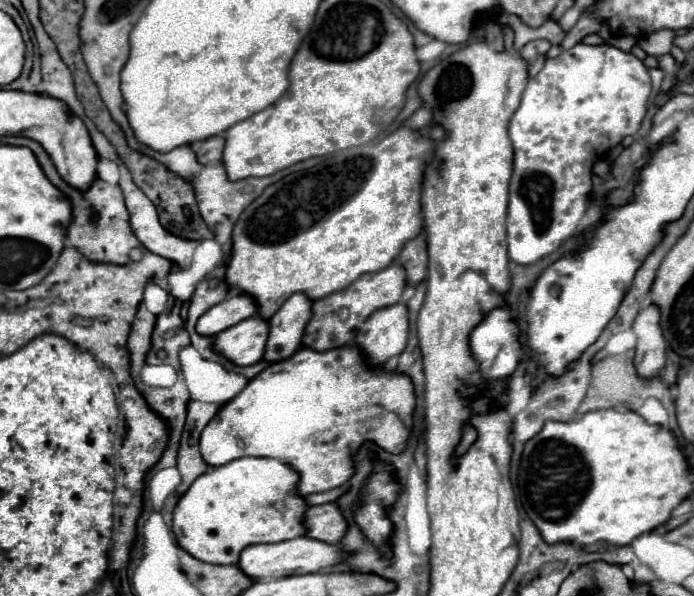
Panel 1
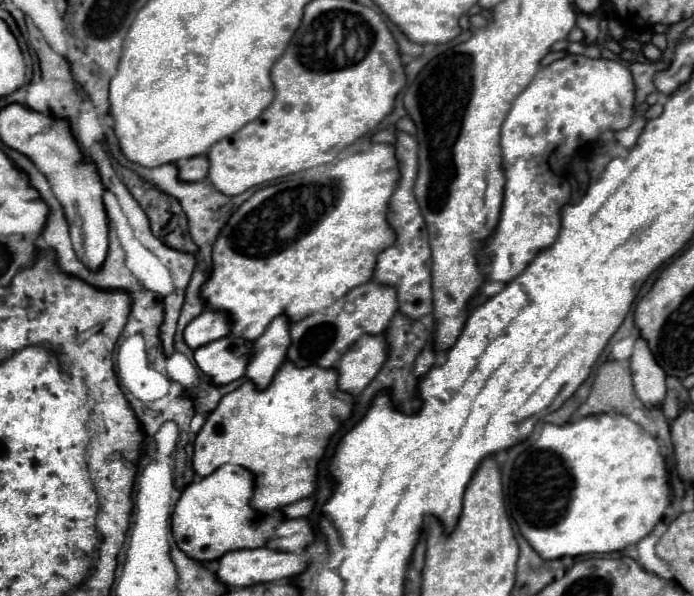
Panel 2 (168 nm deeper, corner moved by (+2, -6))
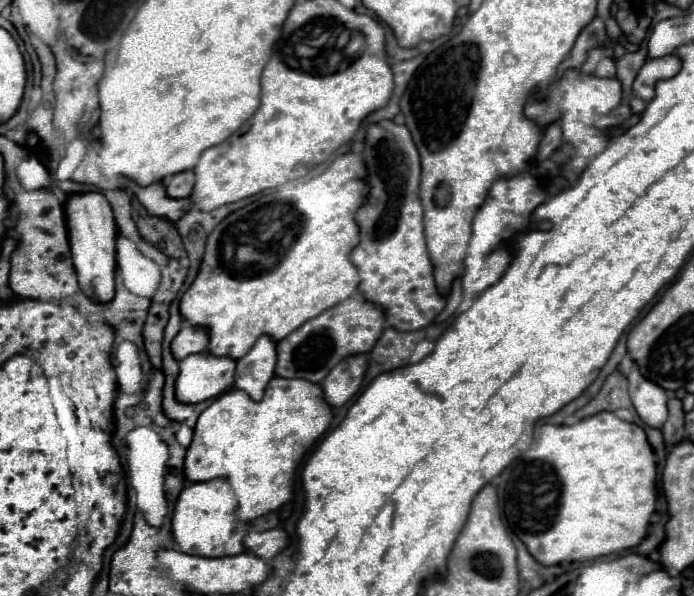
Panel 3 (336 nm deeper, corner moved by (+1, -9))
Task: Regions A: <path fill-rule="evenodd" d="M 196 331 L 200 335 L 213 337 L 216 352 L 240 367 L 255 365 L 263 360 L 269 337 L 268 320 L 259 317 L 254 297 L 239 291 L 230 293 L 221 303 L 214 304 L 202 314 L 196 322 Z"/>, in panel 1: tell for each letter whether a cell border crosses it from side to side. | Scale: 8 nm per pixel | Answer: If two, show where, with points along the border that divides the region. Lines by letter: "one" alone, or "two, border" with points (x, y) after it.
A: two, border (257, 314), (228, 326), (213, 337)

